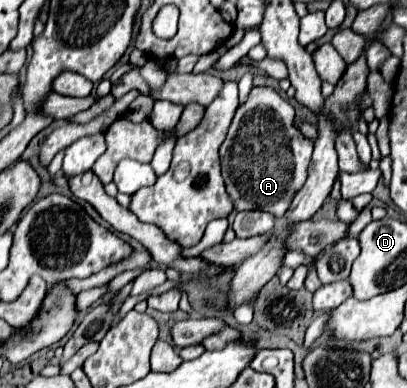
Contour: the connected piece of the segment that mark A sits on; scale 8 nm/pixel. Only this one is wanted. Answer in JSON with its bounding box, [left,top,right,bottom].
[220,87,312,217]

